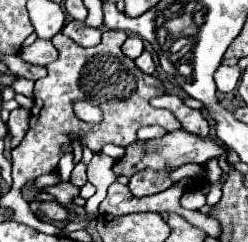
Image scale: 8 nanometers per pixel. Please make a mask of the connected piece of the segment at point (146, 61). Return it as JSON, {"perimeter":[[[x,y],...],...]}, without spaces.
{"perimeter":[[[144,50],[134,62],[136,62],[136,66],[138,66],[144,74],[154,74],[154,70],[156,70],[156,64],[154,64],[150,52],[146,52],[146,50]]]}

